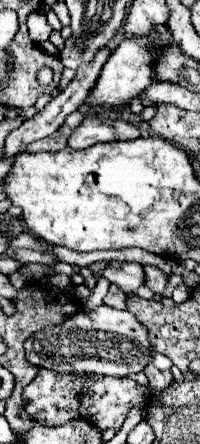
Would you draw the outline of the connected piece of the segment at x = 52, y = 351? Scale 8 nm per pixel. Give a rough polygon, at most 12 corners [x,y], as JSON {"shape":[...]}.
{"shape":[[110,306],[26,342],[60,374],[128,376],[152,362],[148,328]]}

